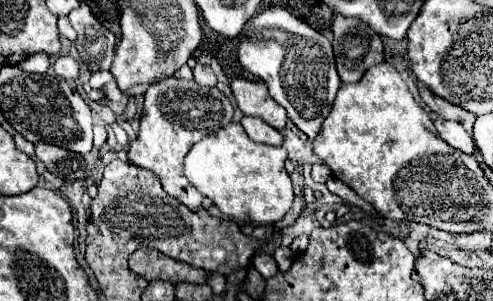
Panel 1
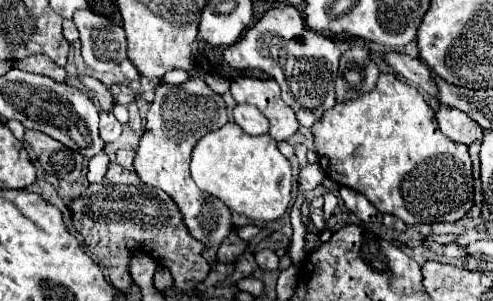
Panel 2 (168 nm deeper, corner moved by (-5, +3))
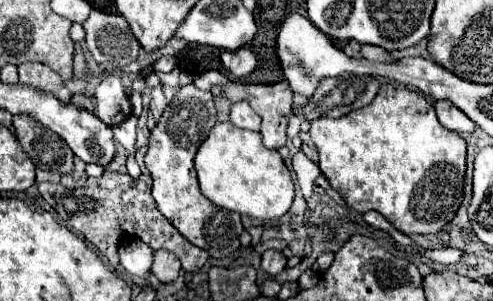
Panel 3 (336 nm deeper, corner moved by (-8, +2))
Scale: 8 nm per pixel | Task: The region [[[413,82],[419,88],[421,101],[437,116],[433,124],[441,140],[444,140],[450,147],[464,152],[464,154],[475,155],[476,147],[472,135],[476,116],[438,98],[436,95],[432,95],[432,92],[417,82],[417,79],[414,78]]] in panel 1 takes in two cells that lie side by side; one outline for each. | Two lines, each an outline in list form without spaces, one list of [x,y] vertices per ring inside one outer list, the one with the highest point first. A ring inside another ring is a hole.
[[[413,79],[419,88],[421,101],[423,101],[430,111],[435,113],[437,117],[443,120],[449,120],[461,124],[467,134],[473,135],[473,126],[475,124],[476,116],[468,111],[464,111],[462,108],[455,106],[447,102],[446,100],[438,98],[436,95],[432,95],[423,84],[417,82],[417,79]]]
[[[439,117],[433,122],[437,135],[450,147],[464,152],[464,154],[475,155],[476,147],[473,137],[467,134],[465,128],[457,122],[443,120]]]

